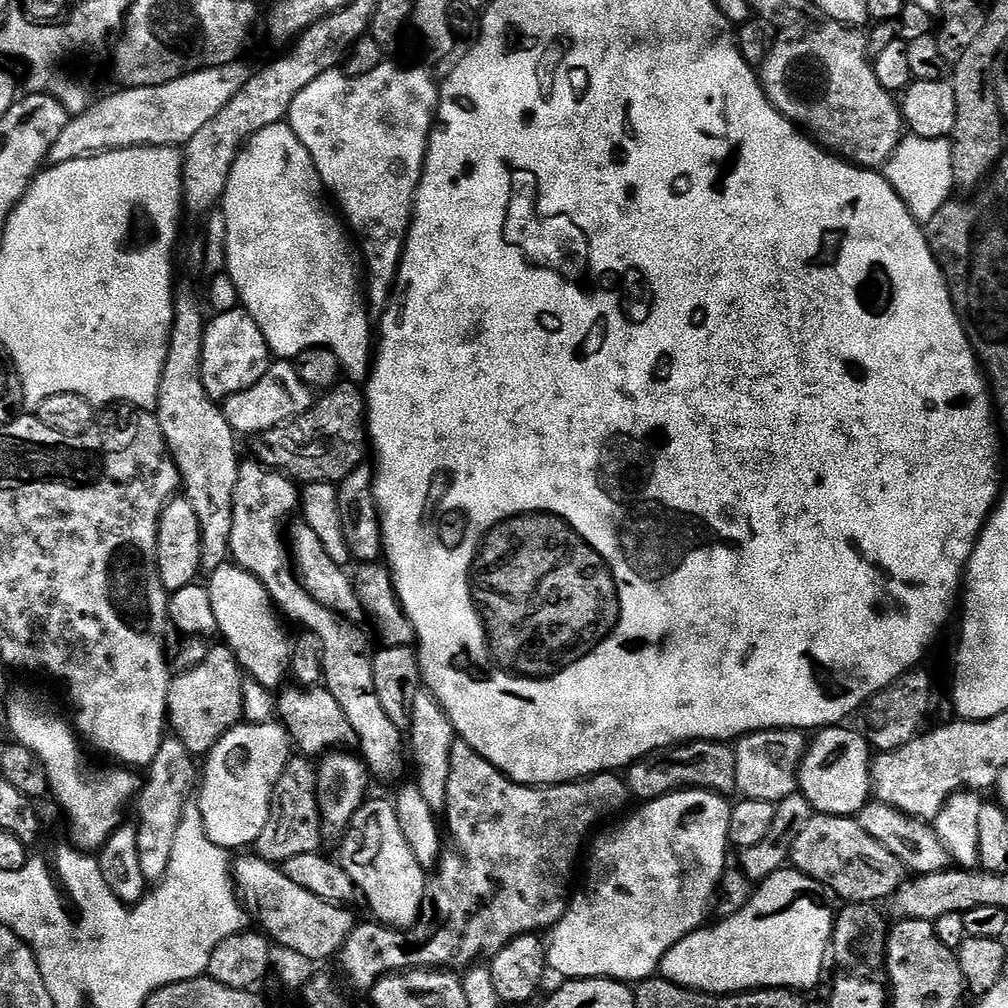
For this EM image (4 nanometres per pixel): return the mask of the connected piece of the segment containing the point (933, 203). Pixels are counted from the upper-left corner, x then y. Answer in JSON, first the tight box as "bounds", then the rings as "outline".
{"bounds":[882,134,954,222],"outline":[[[911,134],[905,135],[884,165],[882,174],[888,179],[898,198],[902,198],[912,217],[917,222],[926,222],[934,218],[934,214],[938,214],[938,210],[942,210],[942,206],[954,196],[952,141],[948,138],[931,140]]]}

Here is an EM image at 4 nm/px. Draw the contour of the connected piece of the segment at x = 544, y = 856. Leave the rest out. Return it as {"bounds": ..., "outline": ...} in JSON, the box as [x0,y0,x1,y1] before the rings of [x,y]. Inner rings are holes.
{"bounds":[340,738,630,994],"outline":[[[457,738],[450,754],[450,776],[442,815],[448,819],[447,835],[450,840],[452,835],[460,852],[448,850],[440,857],[438,871],[427,881],[426,899],[415,926],[401,930],[379,922],[357,923],[340,947],[341,970],[358,991],[368,994],[383,976],[409,970],[464,970],[479,961],[476,960],[479,956],[495,956],[518,936],[551,929],[562,911],[560,896],[569,895],[572,867],[580,856],[588,831],[604,815],[622,811],[628,800],[630,793],[625,777],[616,772],[600,772],[571,784],[517,784],[479,756],[466,741]]]}

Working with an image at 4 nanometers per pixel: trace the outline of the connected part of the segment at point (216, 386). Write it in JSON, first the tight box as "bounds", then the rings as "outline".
{"bounds":[202,307,274,402],"outline":[[[243,307],[225,308],[215,313],[217,316],[204,325],[204,341],[202,342],[202,386],[206,386],[206,394],[217,402],[229,400],[234,394],[242,394],[242,390],[250,390],[254,382],[259,382],[262,374],[272,363],[274,357],[266,342],[266,334],[258,327],[258,322]]]}

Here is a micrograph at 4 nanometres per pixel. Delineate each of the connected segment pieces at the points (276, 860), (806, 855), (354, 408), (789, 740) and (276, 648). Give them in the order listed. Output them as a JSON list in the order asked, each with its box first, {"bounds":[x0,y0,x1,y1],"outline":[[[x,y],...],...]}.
[{"bounds":[254,754,322,866],"outline":[[[296,754],[289,760],[282,778],[276,784],[272,795],[272,813],[262,834],[256,839],[254,852],[255,855],[270,861],[271,864],[283,866],[288,863],[290,858],[298,858],[298,854],[321,851],[320,832],[322,833],[322,825],[320,823],[320,807],[316,801],[316,769],[311,759]]]},{"bounds":[790,815,906,904],"outline":[[[812,815],[802,834],[798,834],[794,841],[790,864],[825,893],[833,892],[844,904],[885,901],[900,889],[906,879],[906,869],[900,859],[874,842],[874,838],[860,828],[859,819],[850,816]]]},{"bounds":[251,382,370,485],"outline":[[[341,382],[335,388],[323,393],[311,404],[301,416],[286,422],[282,426],[274,426],[274,430],[266,430],[255,437],[251,455],[272,468],[289,476],[297,485],[334,484],[339,485],[355,468],[365,463],[364,455],[370,452],[370,437],[366,427],[366,396],[357,385]]]},{"bounds":[734,730,809,805],"outline":[[[800,730],[755,732],[749,736],[741,736],[734,744],[736,792],[743,799],[775,805],[797,795],[800,764],[804,761],[804,751],[808,749],[809,743],[809,737]]]},{"bounds":[206,562,293,689],"outline":[[[229,562],[210,573],[206,587],[210,606],[214,606],[217,633],[221,637],[224,635],[223,643],[236,655],[241,669],[247,675],[249,672],[252,675],[249,677],[264,688],[279,689],[285,683],[284,676],[286,680],[289,675],[293,641],[284,629],[285,621],[272,603],[266,586],[262,586],[254,574],[242,570],[235,562]]]}]

